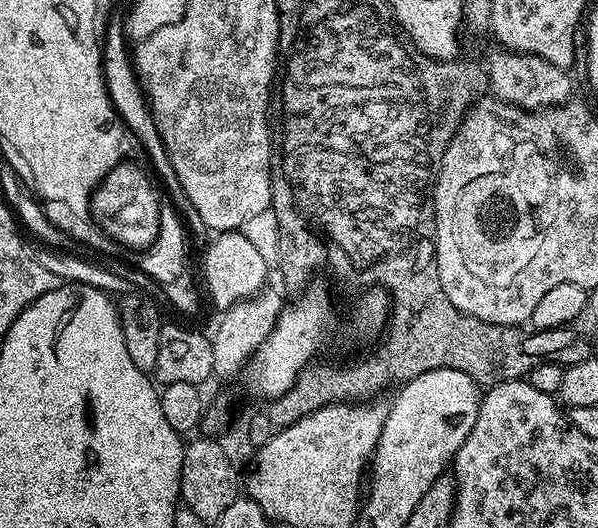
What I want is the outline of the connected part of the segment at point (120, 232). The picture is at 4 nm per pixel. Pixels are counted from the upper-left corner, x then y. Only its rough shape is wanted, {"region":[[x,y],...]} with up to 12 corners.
{"region":[[121,162],[93,191],[91,218],[119,246],[146,245],[162,204]]}

